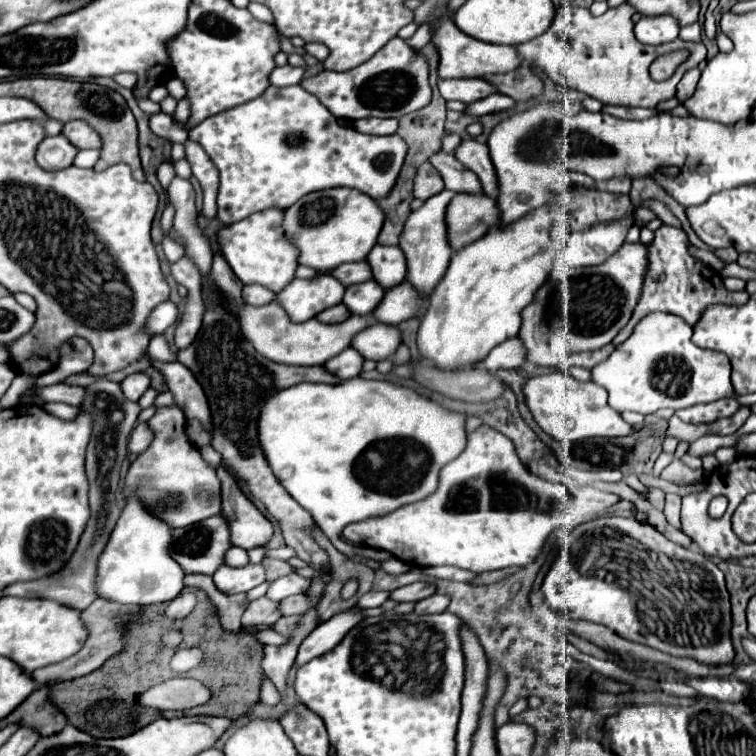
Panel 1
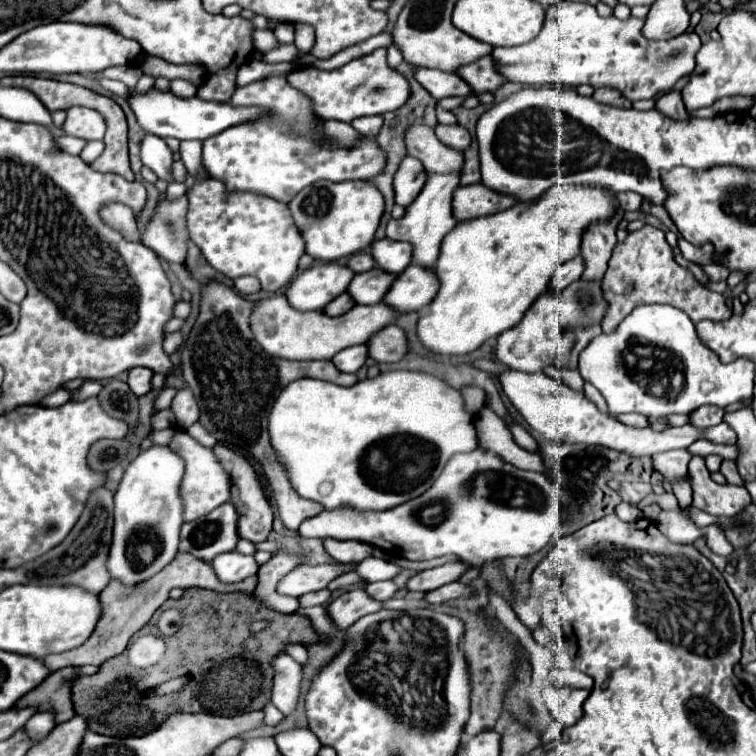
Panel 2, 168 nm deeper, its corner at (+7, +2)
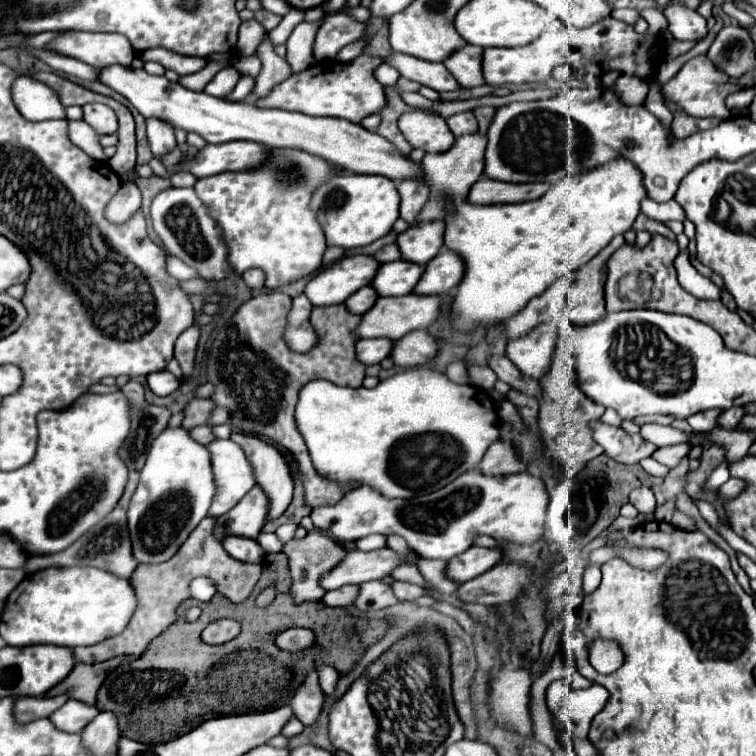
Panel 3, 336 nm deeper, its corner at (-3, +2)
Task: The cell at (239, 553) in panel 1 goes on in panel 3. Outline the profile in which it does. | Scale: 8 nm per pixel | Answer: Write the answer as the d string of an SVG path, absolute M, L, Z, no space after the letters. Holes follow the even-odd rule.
M260 533L256 539L260 541L260 545L266 553L276 553L276 551L282 551L282 547L284 547L284 543L278 539L276 533Z

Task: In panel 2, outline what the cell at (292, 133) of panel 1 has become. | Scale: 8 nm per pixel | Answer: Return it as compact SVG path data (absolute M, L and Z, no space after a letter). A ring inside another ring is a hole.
M270 77L270 79L264 79L264 81L250 83L250 85L246 85L246 87L240 87L240 89L236 89L236 93L232 95L232 101L230 101L230 103L232 103L234 107L262 107L262 109L264 109L264 115L258 117L258 119L246 121L246 123L242 123L242 125L236 125L236 127L232 127L232 129L226 129L224 133L218 133L216 137L210 137L210 139L206 139L206 141L202 143L202 161L204 161L206 171L208 171L212 177L216 177L218 181L222 181L222 183L226 185L228 193L234 193L234 191L250 191L250 193L260 193L260 195L272 197L272 199L276 199L276 201L288 203L288 201L292 201L292 197L294 197L300 189L304 189L304 187L308 187L308 185L312 185L312 183L316 183L316 181L320 181L320 179L328 179L328 181L372 181L372 179L384 169L384 165L386 165L386 157L384 157L386 153L384 153L384 149L376 143L376 139L364 137L364 139L360 139L360 143L356 143L352 149L348 149L348 147L336 147L336 143L332 143L332 139L330 139L330 141L324 141L324 137L318 139L316 135L324 135L324 133L322 133L322 127L320 127L320 123L318 123L316 113L312 111L312 101L310 101L304 93L298 93L298 89L290 87L288 81L286 81L286 77Z

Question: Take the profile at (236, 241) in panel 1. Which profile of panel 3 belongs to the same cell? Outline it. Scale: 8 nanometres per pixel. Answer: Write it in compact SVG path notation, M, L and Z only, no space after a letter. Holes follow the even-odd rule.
M270 149L270 157L262 165L258 165L258 169L226 171L196 181L194 189L198 197L210 207L210 215L224 231L224 241L230 249L228 261L232 263L236 275L242 275L246 269L258 267L266 273L264 285L268 289L276 289L310 275L322 265L322 255L328 245L316 213L310 209L310 199L312 193L334 173L334 165L322 161L322 157L314 157L312 153L302 153L300 149Z

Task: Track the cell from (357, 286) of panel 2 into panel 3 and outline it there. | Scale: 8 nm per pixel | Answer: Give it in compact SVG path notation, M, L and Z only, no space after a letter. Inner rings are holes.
M400 259L380 265L372 285L380 297L406 295L414 291L414 285L420 281L422 273L424 273L424 265L416 265L412 261Z

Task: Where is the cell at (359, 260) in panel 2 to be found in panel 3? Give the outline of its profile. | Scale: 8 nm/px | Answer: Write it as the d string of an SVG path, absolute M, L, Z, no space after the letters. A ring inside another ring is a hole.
M390 243L390 245L382 247L378 253L374 253L374 257L376 257L380 263L388 263L388 261L396 261L396 259L400 259L402 253L400 253L400 249L398 249L396 243Z

